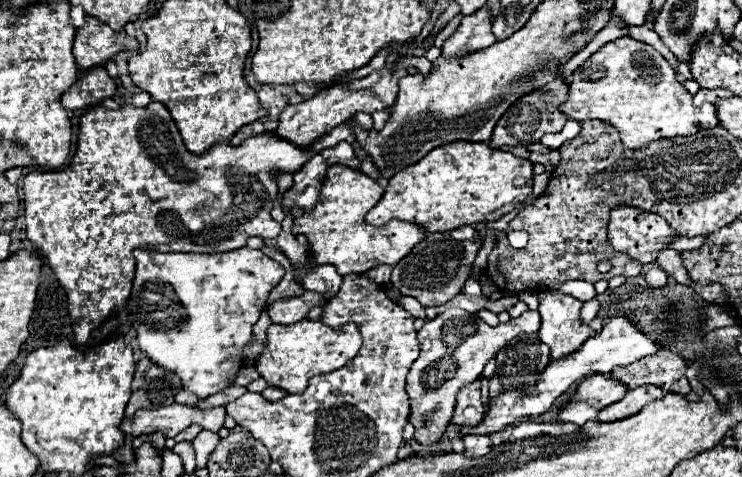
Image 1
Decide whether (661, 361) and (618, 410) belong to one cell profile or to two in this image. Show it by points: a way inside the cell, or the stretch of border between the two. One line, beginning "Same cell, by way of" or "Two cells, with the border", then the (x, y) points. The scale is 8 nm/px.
Two cells, with the border (628, 389), (653, 384), (662, 388), (662, 390), (665, 390), (665, 392)

